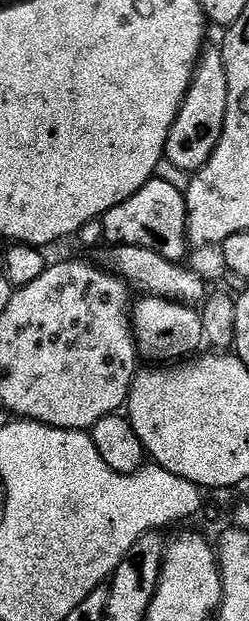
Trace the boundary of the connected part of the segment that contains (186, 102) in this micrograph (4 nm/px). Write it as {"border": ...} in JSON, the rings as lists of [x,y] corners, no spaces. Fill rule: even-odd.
{"border":[[[208,46],[199,57],[191,88],[183,98],[181,109],[173,121],[173,129],[167,134],[166,162],[179,171],[194,173],[200,171],[213,157],[225,125],[225,113],[229,105],[229,81],[225,73],[225,61],[218,46]]]}

